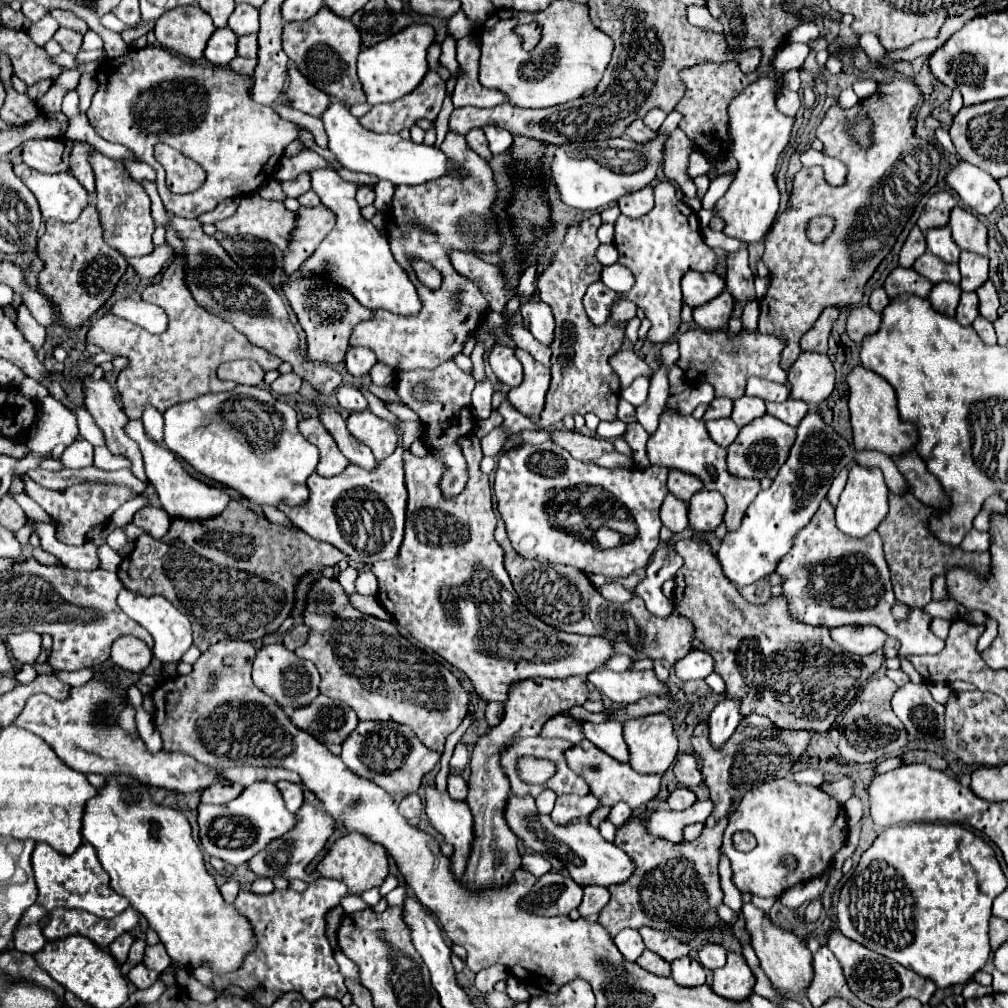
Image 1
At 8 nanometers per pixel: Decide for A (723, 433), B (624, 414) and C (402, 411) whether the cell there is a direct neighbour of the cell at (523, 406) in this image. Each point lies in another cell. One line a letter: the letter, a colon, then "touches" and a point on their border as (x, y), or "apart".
A: apart
B: apart
C: apart

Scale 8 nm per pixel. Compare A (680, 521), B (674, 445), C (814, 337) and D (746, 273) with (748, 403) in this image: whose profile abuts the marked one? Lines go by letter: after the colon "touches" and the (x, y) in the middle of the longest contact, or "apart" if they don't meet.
A: apart
B: apart
C: apart
D: apart

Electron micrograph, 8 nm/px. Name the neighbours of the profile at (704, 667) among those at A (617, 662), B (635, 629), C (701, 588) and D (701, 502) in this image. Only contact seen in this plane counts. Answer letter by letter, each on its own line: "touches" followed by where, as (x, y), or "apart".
A: apart
B: touches (683, 657)
C: touches (709, 654)
D: apart

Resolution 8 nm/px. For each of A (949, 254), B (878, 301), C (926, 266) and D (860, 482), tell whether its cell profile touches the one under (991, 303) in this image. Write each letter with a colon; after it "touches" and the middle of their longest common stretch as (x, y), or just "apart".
A: apart
B: apart
C: apart
D: apart

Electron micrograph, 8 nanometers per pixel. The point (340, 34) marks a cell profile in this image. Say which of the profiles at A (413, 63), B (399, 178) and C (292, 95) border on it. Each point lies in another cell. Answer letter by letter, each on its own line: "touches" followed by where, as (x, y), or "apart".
A: touches (358, 76)
B: touches (340, 101)
C: touches (309, 80)

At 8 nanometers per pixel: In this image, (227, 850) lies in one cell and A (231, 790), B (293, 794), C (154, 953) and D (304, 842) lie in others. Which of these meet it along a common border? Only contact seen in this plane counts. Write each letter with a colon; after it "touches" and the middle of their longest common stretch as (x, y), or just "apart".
A: touches (224, 802)
B: touches (283, 799)
C: apart
D: touches (273, 839)

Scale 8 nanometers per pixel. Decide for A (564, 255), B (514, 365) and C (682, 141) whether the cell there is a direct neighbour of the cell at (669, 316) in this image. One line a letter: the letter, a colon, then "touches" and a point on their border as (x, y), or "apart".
A: touches (630, 301)
B: apart
C: touches (672, 182)

